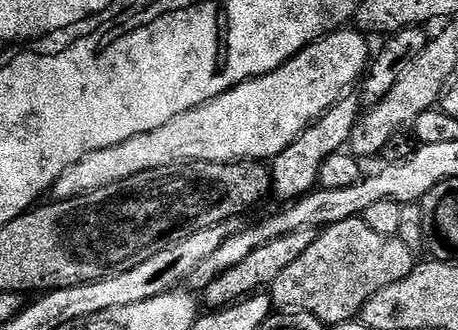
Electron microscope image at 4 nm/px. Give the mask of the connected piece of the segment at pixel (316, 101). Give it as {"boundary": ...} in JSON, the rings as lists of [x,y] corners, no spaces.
{"boundary":[[[345,26],[316,40],[308,48],[287,60],[282,67],[265,76],[242,82],[237,88],[223,92],[218,98],[207,100],[194,110],[186,110],[186,114],[178,114],[178,118],[170,118],[166,126],[158,126],[158,130],[150,130],[146,134],[138,134],[134,138],[126,138],[126,142],[118,142],[118,146],[110,146],[106,150],[94,150],[94,154],[86,154],[78,162],[74,162],[56,179],[50,193],[53,201],[73,200],[84,196],[87,192],[97,192],[106,186],[114,186],[118,182],[126,182],[126,178],[134,178],[138,174],[146,174],[150,170],[173,168],[176,164],[199,162],[201,164],[226,164],[233,160],[271,161],[272,157],[282,154],[302,130],[306,130],[330,106],[334,106],[340,97],[349,91],[352,83],[363,77],[369,63],[369,37],[352,26]]]}

